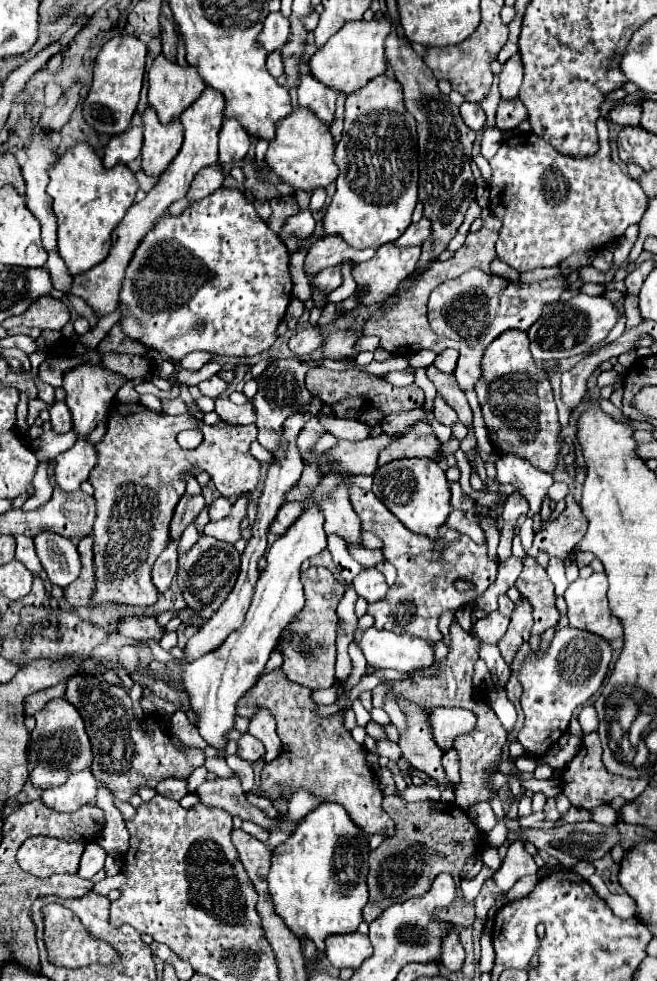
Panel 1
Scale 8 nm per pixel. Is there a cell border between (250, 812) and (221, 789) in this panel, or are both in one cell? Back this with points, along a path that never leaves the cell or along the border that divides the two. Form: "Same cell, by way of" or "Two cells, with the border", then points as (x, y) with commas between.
Same cell, by way of (232, 807)

